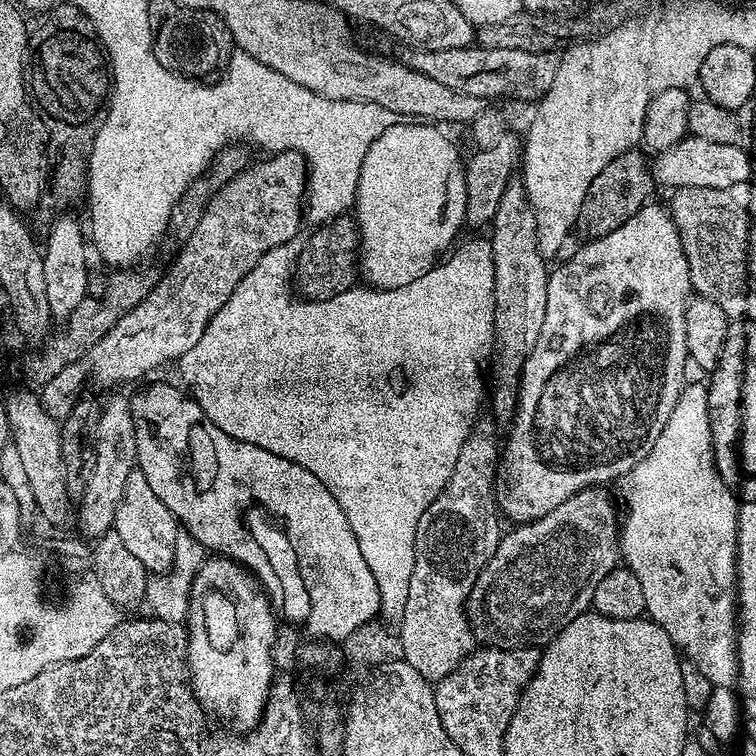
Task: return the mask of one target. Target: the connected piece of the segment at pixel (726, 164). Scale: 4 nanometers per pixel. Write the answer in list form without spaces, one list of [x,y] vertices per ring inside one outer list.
[[[686,135],[684,139],[664,152],[655,153],[651,161],[652,178],[667,190],[678,188],[709,188],[722,190],[726,186],[749,183],[752,176],[752,160],[740,149],[739,143],[723,144],[706,142],[706,138]]]

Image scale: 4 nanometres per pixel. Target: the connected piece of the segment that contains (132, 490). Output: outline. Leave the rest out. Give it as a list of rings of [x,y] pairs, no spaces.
[[[139,470],[132,472],[126,480],[126,490],[122,492],[122,502],[118,502],[118,514],[114,531],[122,543],[142,562],[144,569],[149,574],[167,574],[172,571],[174,562],[174,550],[176,549],[176,538],[178,535],[178,521],[176,516],[162,506],[158,496],[150,487],[150,482]]]

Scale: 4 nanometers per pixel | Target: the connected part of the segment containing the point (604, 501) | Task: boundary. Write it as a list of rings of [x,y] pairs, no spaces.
[[[586,488],[584,491],[574,494],[566,502],[562,502],[562,506],[554,506],[554,510],[550,510],[550,514],[546,514],[542,518],[532,520],[528,524],[515,525],[511,530],[505,531],[500,538],[500,544],[494,550],[494,554],[490,558],[490,562],[486,562],[486,566],[478,574],[478,578],[474,582],[474,586],[468,595],[468,603],[466,611],[468,613],[468,624],[472,628],[473,637],[481,645],[484,646],[507,646],[512,650],[523,650],[525,648],[543,649],[556,636],[558,632],[563,630],[567,624],[574,622],[574,618],[578,618],[583,612],[589,611],[594,598],[594,590],[598,590],[598,582],[602,582],[602,578],[606,578],[606,574],[610,574],[612,569],[618,564],[618,512],[612,509],[612,500],[607,496],[607,491],[595,488]]]

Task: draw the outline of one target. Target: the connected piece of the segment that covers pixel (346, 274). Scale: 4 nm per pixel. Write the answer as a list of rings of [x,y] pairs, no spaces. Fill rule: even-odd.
[[[351,215],[335,216],[315,229],[316,233],[296,253],[294,288],[297,293],[310,294],[314,300],[329,300],[349,292],[358,280],[360,233]]]

